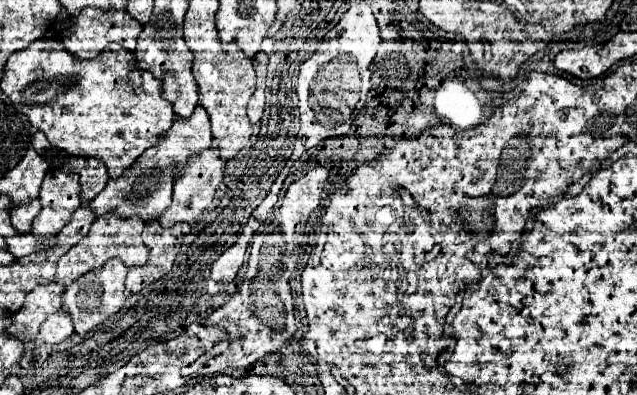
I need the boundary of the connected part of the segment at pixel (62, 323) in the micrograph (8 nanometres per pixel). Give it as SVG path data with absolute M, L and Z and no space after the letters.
M59 310L59 312L51 314L41 324L41 332L37 336L37 342L39 344L43 344L43 342L57 344L57 342L67 340L71 334L73 334L73 322L71 322L71 318L63 310Z

